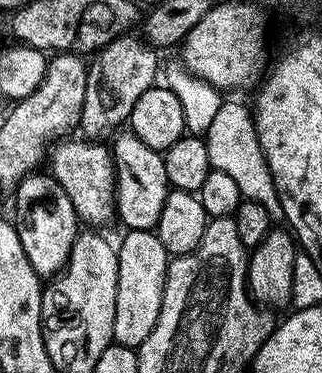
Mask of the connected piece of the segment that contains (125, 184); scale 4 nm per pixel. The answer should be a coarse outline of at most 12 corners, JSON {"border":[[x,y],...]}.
{"border":[[123,131],[115,212],[154,230],[169,192],[163,153]]}

